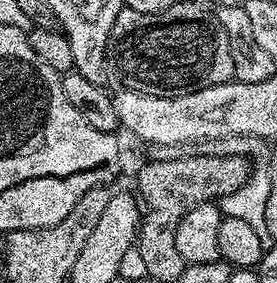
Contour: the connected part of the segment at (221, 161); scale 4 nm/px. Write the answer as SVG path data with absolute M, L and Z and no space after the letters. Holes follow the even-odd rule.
M187 154L169 160L148 160L139 170L138 193L147 197L151 210L182 212L208 196L222 196L243 185L249 177L249 162L241 154ZM248 165L248 166L247 166Z

